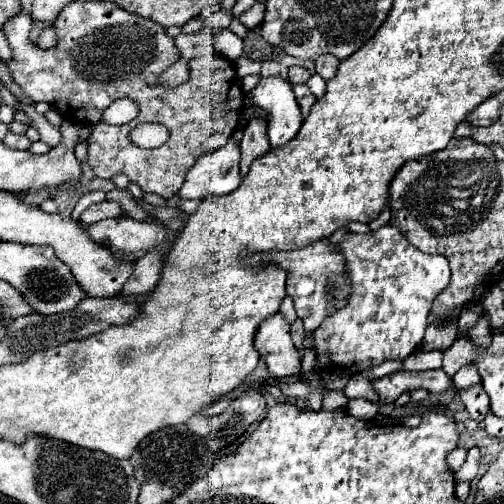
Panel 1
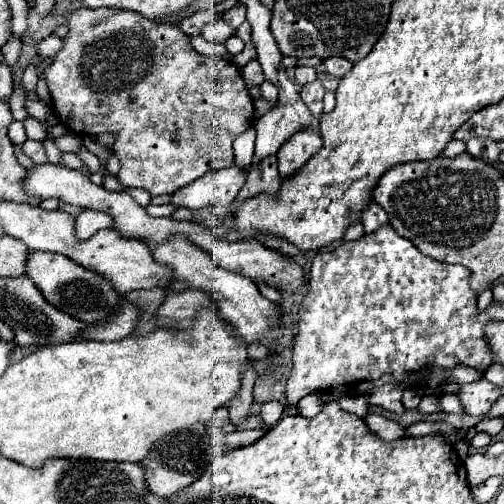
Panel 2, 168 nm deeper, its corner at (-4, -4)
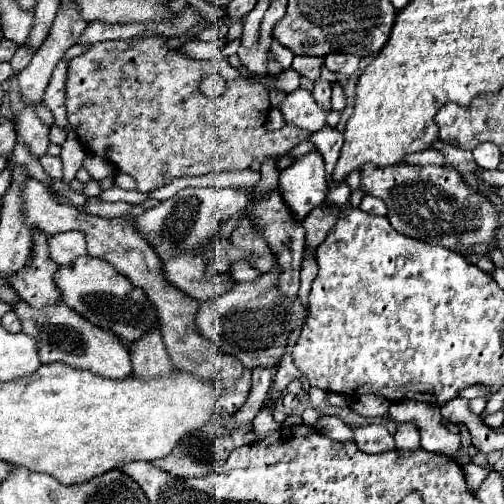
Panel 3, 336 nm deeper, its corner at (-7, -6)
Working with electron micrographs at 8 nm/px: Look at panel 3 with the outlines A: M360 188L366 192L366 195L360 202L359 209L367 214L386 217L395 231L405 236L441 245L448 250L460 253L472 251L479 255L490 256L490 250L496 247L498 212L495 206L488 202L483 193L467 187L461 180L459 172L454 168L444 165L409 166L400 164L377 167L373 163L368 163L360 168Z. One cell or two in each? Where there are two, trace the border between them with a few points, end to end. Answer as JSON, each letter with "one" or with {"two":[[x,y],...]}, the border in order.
{"A":{"two":[[366,195],[376,196],[383,202],[387,208],[386,216]]}}

